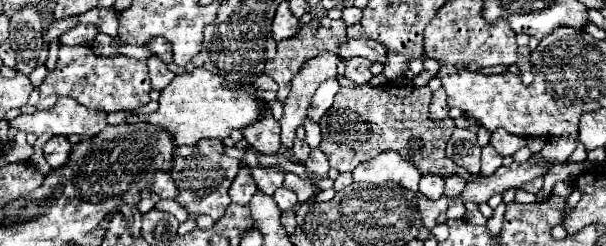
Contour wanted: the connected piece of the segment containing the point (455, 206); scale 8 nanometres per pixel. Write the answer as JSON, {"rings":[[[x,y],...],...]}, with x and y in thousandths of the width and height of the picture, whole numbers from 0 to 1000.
{"rings":[[[757,805],[749,809],[748,817],[741,821],[741,841],[738,858],[738,886],[739,890],[759,890],[764,886],[769,862],[767,833]]]}

